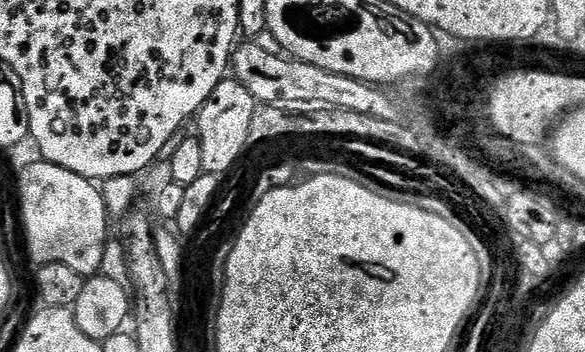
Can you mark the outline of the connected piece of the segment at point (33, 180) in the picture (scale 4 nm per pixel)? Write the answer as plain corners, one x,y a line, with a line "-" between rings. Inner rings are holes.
41,158
29,163
19,176
19,192
23,222
27,234
29,254
36,265
61,262
70,266
85,278
98,275
101,271
105,244
109,239
107,222
109,215
102,191
92,182
81,178
71,170
49,163

